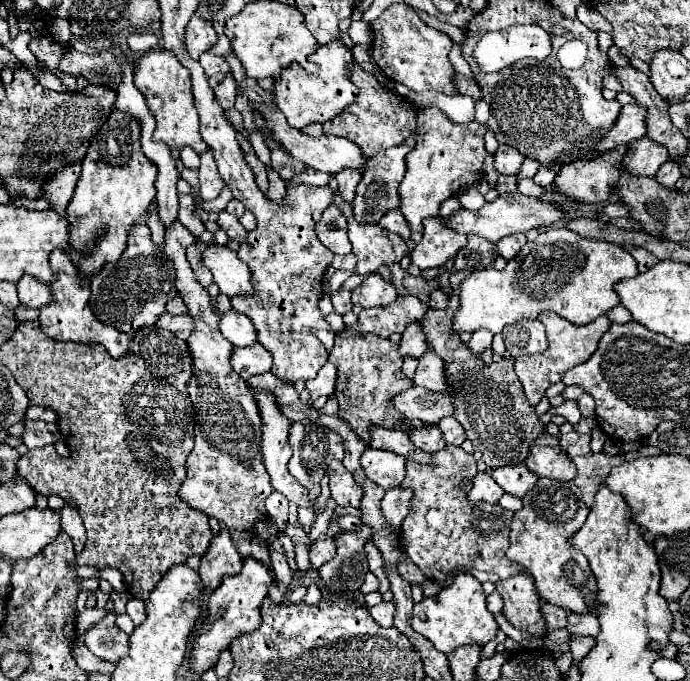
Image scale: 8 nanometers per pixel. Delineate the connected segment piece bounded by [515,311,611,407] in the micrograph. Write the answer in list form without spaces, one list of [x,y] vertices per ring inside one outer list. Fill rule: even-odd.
[[[551,311],[539,313],[537,319],[545,325],[547,343],[549,343],[547,349],[545,349],[543,353],[539,353],[539,355],[515,357],[515,373],[517,373],[517,377],[519,377],[521,385],[523,385],[523,393],[525,393],[527,401],[529,401],[533,407],[539,405],[539,401],[543,399],[543,393],[547,391],[547,387],[549,387],[551,383],[561,381],[563,375],[565,375],[565,371],[569,371],[569,369],[575,367],[575,365],[585,363],[585,361],[593,355],[593,351],[597,349],[597,343],[599,343],[599,339],[603,337],[605,329],[609,329],[609,325],[611,325],[611,321],[609,321],[605,315],[597,317],[597,319],[595,319],[593,323],[589,323],[589,325],[573,325],[573,323],[561,319],[559,315],[551,313]]]

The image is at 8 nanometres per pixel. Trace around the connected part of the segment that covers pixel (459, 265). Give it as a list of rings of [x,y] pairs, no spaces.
[[[469,235],[467,245],[455,255],[453,267],[457,271],[477,271],[489,267],[493,259],[495,259],[495,245],[483,241],[477,235]]]

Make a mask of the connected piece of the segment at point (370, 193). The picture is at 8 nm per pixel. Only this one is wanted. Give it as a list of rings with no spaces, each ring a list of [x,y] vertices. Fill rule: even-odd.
[[[413,135],[399,147],[395,149],[387,149],[375,157],[371,157],[371,171],[367,169],[367,173],[363,173],[363,179],[361,183],[357,185],[357,195],[355,195],[355,201],[353,201],[353,217],[359,221],[359,223],[369,223],[369,225],[375,225],[379,223],[379,219],[391,211],[391,209],[399,209],[401,205],[401,197],[397,193],[399,189],[399,183],[405,175],[405,155],[409,153],[409,149],[413,149]]]

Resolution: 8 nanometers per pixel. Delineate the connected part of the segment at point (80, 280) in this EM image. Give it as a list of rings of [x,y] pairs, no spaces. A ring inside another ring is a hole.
[[[55,251],[51,253],[51,269],[57,275],[57,281],[49,285],[55,301],[51,305],[43,305],[39,311],[39,323],[41,323],[41,331],[55,339],[55,341],[73,341],[73,343],[85,343],[85,345],[103,345],[107,349],[107,353],[113,359],[123,357],[129,351],[129,345],[133,341],[133,337],[127,337],[127,333],[121,333],[115,327],[103,325],[101,321],[95,319],[95,315],[91,313],[89,305],[87,305],[87,297],[89,297],[89,289],[87,289],[87,279],[83,273],[79,273],[79,269],[73,265],[73,261],[67,257],[67,253],[63,251]]]

